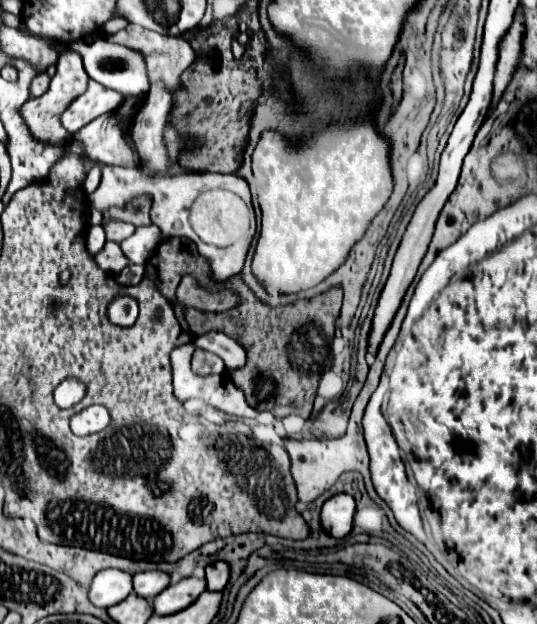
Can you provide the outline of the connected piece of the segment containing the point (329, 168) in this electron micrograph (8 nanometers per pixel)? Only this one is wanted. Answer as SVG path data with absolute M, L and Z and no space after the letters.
M340 120L340 124L336 128L328 128L322 134L318 134L316 138L312 138L310 142L304 142L300 148L290 146L284 138L280 138L274 132L266 132L262 134L254 154L252 154L252 170L254 170L254 178L256 178L256 190L258 190L258 198L260 198L260 210L262 210L262 228L260 228L260 238L258 238L258 246L256 246L256 254L254 254L254 262L252 268L256 272L256 276L268 286L270 294L296 294L300 290L306 290L318 282L322 282L328 274L332 274L348 256L350 248L364 236L364 230L368 228L370 220L382 210L382 206L386 204L390 192L392 192L392 172L390 172L390 146L388 140L380 138L380 134L374 130L374 124L370 120L356 120L354 124L348 124L346 120Z

